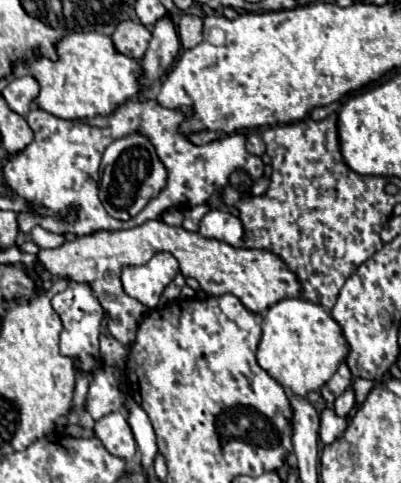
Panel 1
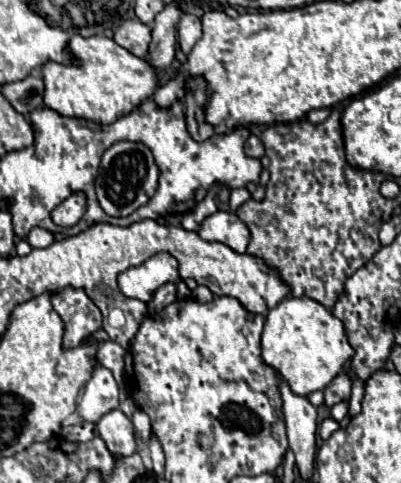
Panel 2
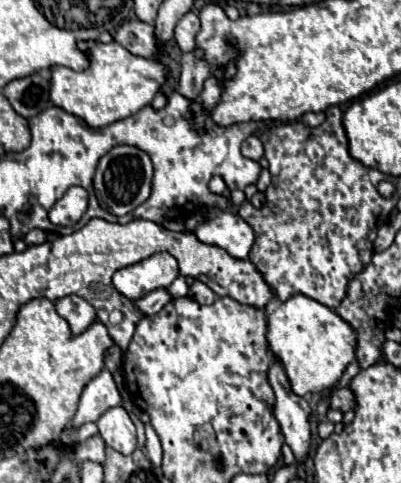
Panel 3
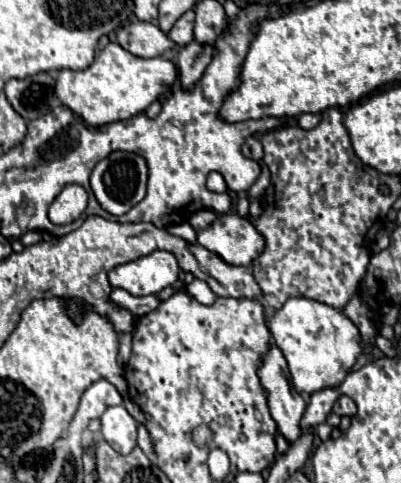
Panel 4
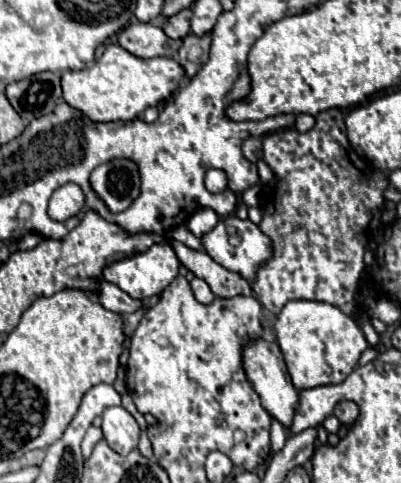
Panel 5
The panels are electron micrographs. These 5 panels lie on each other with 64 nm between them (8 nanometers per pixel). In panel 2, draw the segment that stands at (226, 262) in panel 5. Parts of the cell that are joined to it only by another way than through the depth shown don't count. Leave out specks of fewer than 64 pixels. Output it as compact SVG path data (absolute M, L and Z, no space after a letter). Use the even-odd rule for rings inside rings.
M214 212L200 224L198 230L202 240L208 242L222 242L230 246L234 252L246 252L246 244L250 240L250 232L246 224L232 212Z

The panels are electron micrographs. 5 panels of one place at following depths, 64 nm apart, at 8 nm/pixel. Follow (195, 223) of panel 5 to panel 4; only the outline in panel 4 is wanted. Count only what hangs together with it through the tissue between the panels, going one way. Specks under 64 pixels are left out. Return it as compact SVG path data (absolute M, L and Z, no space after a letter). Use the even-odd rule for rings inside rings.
M200 210L200 212L196 212L196 214L190 218L190 224L194 226L194 230L202 230L202 228L206 228L208 224L212 224L214 218L216 218L216 212L212 212L212 210Z

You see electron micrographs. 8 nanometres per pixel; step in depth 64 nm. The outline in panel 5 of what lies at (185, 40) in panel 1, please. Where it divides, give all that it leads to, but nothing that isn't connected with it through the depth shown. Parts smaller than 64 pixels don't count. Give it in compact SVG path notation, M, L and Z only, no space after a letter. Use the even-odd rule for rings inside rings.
M182 10L176 16L172 16L170 20L166 20L162 24L162 30L166 32L168 38L182 40L190 34L190 18L192 18L192 10Z

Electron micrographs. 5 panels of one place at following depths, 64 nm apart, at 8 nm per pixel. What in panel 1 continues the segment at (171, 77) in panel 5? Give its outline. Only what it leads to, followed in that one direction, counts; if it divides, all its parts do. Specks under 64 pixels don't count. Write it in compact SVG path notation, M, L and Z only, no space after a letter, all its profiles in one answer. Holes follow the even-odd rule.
M72 32L56 42L56 54L58 60L52 62L34 50L26 60L26 66L40 84L40 92L34 102L38 108L58 118L80 120L92 118L96 114L110 114L124 100L140 92L140 64L128 56L118 54L112 40L100 32Z

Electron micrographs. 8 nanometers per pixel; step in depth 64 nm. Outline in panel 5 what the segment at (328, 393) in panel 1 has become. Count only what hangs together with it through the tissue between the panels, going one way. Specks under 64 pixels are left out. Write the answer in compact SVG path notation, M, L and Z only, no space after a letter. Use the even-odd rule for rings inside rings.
M342 400L342 402L336 406L334 416L336 416L342 424L350 426L350 424L356 420L356 416L358 416L358 406L356 406L354 402L350 402L350 400Z

